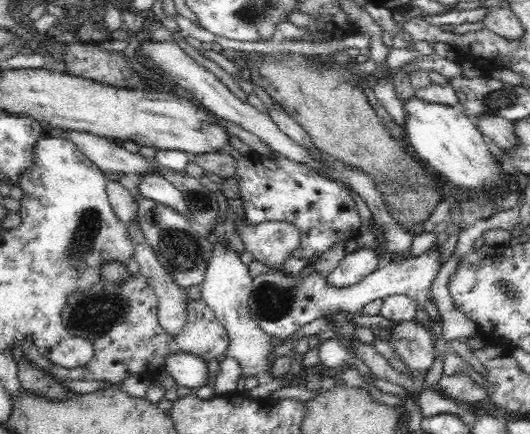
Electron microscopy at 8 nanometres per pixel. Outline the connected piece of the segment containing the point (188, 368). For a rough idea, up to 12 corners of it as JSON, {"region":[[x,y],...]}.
{"region":[[189,353],[164,361],[176,387],[211,384],[207,361]]}

